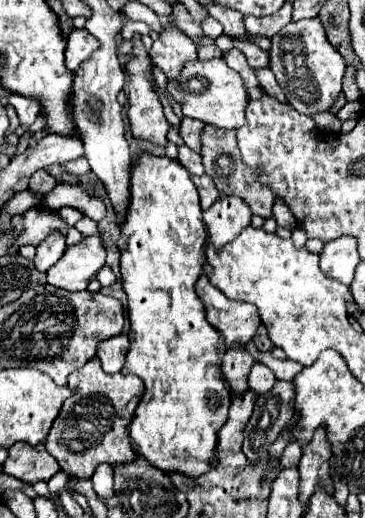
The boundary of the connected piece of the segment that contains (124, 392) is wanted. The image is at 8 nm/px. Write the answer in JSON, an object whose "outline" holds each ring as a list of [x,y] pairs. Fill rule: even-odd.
{"outline":[[[93,357],[69,377],[69,387],[73,395],[63,403],[45,439],[45,447],[57,459],[61,471],[71,477],[89,477],[99,463],[131,463],[135,451],[129,443],[127,427],[143,393],[141,379],[123,373],[109,375],[101,369],[101,361]]]}

